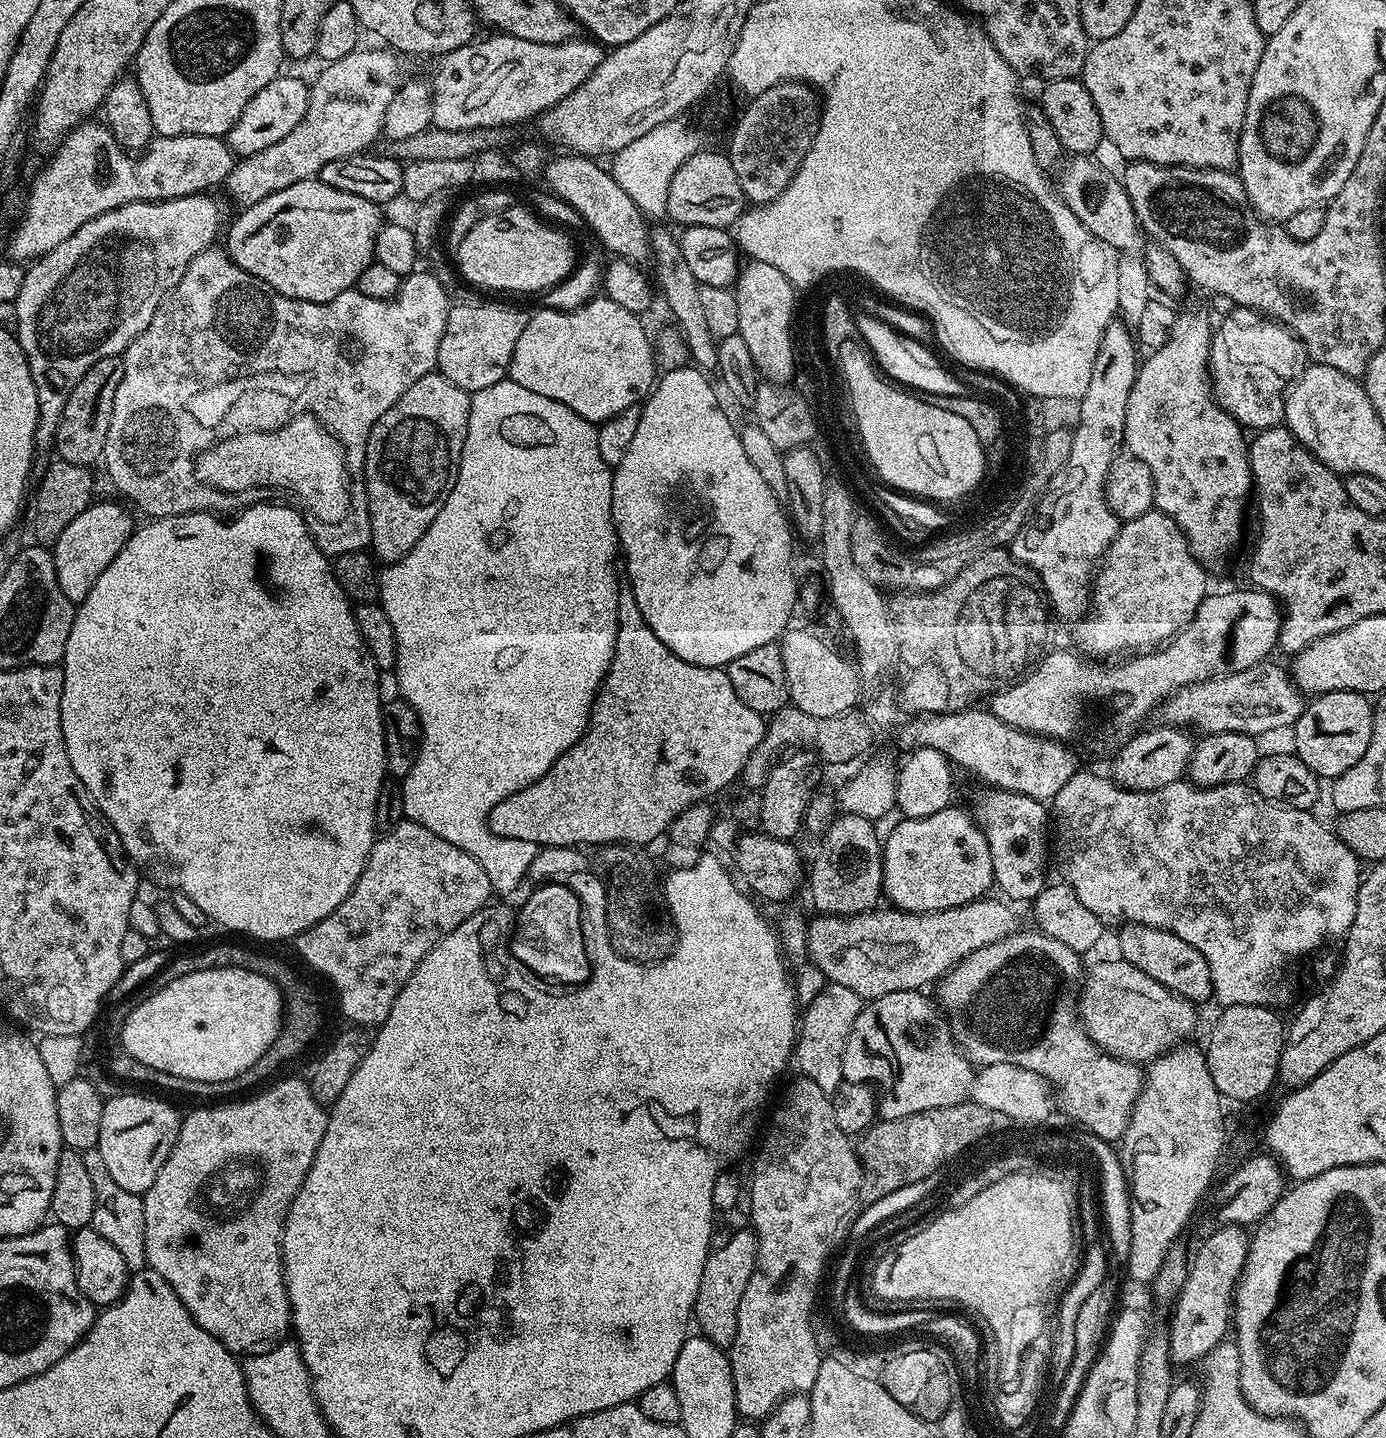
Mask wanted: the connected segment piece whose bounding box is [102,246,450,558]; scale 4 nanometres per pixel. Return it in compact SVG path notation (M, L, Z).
M213 246L198 254L194 262L186 266L186 274L182 274L176 287L164 297L154 318L150 318L150 326L146 326L142 334L133 338L122 354L122 382L118 382L118 394L114 394L114 410L110 414L110 430L106 430L106 446L102 457L103 463L108 463L108 476L113 486L125 496L125 501L133 500L148 518L181 516L187 512L205 510L220 514L224 508L224 492L273 488L276 492L285 492L289 501L296 500L292 502L315 529L316 542L325 556L335 558L347 552L365 551L372 543L368 495L364 485L364 455L368 435L374 422L378 422L386 410L393 408L398 398L402 398L402 394L406 394L406 390L410 390L418 378L427 376L436 368L438 346L446 330L450 307L448 292L434 273L420 271L413 271L403 277L399 290L391 300L366 298L366 294L349 290L338 294L338 298L330 302L315 304L272 291L267 282L239 268L223 247Z

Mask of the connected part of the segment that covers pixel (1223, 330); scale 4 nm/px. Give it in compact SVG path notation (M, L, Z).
M1236 306L1231 310L1215 327L1209 348L1213 395L1243 427L1277 427L1283 421L1287 390L1307 367L1305 346L1286 327L1255 309Z

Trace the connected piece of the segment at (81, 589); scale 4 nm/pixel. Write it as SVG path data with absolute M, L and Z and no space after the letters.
M108 500L101 504L89 504L86 510L82 510L82 514L78 514L78 518L74 518L74 522L70 522L70 526L66 526L66 530L62 530L51 549L58 574L58 586L62 586L62 594L66 594L74 606L79 606L86 594L94 590L94 582L102 578L102 570L106 570L106 566L118 558L122 546L132 537L132 516L123 508L125 505L120 504L111 504Z

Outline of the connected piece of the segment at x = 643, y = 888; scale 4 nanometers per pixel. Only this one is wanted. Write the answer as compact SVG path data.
M606 844L597 847L595 852L594 871L604 883L611 931L617 937L632 936L637 932L644 940L651 936L660 940L667 932L669 935L670 916L665 911L666 901L658 880L656 884L656 868L652 865L651 858L644 853L647 851L630 844Z

